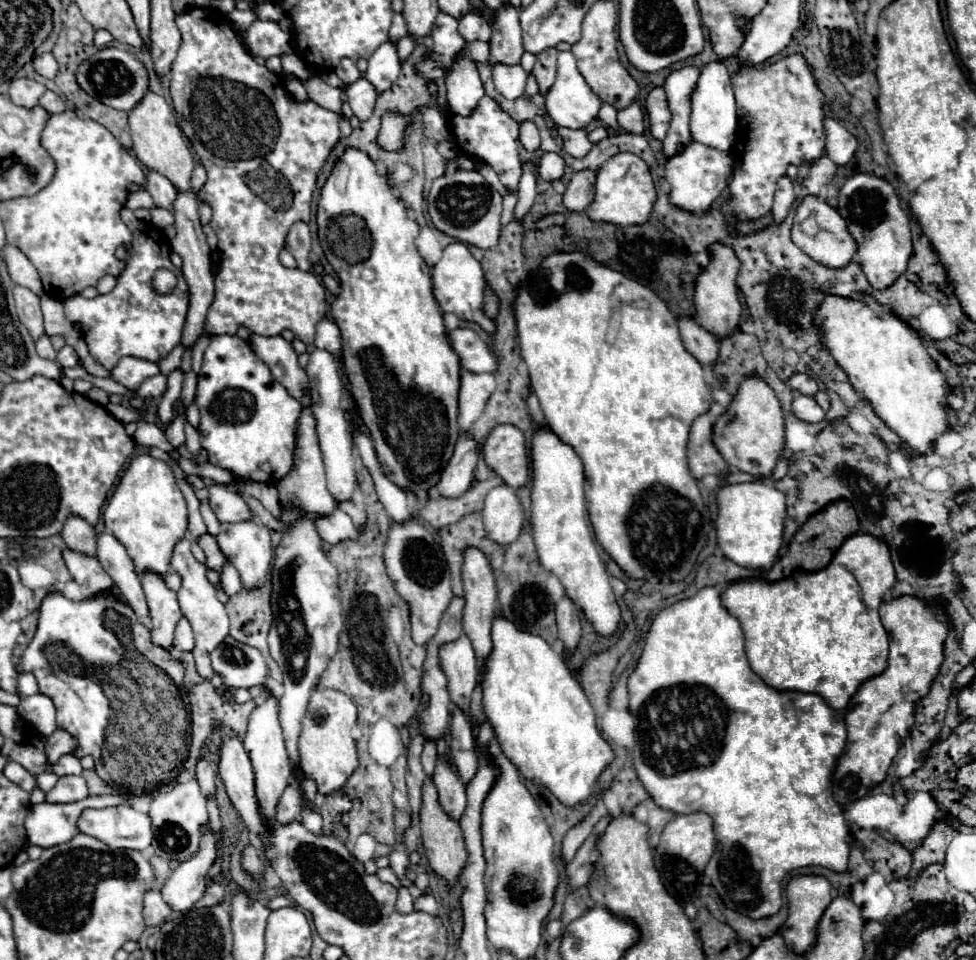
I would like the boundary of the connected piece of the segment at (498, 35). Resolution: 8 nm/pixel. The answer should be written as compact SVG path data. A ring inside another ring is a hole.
M503 4L501 10L495 12L493 36L491 36L491 64L519 64L525 52L521 42L521 26L519 26L519 10L511 4Z

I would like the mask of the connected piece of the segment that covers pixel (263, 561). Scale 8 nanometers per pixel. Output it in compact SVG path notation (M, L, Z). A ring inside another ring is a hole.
M253 518L245 520L245 522L235 522L235 524L221 524L217 544L219 544L221 552L227 556L227 560L239 570L239 576L241 576L241 582L245 588L257 588L265 582L267 572L271 568L271 560L273 560L271 536L265 526L261 526Z

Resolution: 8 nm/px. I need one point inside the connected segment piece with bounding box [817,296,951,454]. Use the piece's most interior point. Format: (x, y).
(886, 361)

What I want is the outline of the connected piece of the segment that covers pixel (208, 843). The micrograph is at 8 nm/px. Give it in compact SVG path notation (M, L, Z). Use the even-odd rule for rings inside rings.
M201 826L201 834L203 834L203 838L201 838L201 846L199 846L197 854L195 854L193 858L189 858L187 862L179 864L179 866L173 870L171 878L165 882L163 890L161 890L165 902L167 902L175 912L187 912L197 900L201 900L201 896L205 894L205 876L207 876L207 870L209 870L209 868L213 866L213 862L219 858L219 846L221 846L221 850L225 848L225 834L223 834L223 830L221 830L221 832L215 832L215 830L211 830L209 826Z

